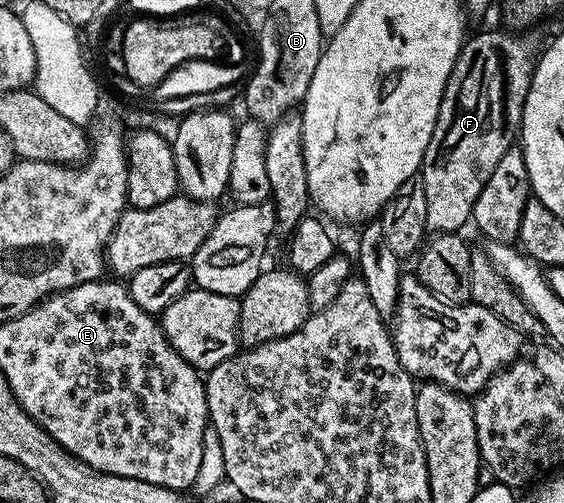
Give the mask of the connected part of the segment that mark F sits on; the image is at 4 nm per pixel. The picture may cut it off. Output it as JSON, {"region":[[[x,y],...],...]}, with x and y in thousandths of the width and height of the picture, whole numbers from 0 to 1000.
{"region":[[[887,60],[881,66],[849,66],[844,74],[830,72],[793,159],[782,213],[775,221],[775,245],[761,276],[761,292],[754,292],[746,330],[759,457],[814,463],[819,447],[837,437],[835,421],[846,404],[846,388],[853,388],[860,364],[867,364],[867,348],[874,348],[874,338],[881,334],[881,322],[911,290],[922,262],[929,205],[952,119],[952,95],[943,68]]]}

